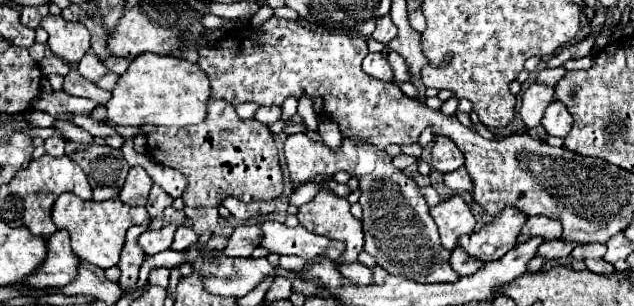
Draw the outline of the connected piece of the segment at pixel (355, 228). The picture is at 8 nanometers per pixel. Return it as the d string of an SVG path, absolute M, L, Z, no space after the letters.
M320 189L316 193L316 197L306 203L306 205L300 205L298 209L298 221L304 229L308 229L310 233L316 233L316 235L326 235L330 239L342 239L346 243L346 251L344 255L336 261L336 265L344 263L344 261L356 261L358 253L362 251L364 247L364 235L362 235L362 223L350 213L350 203L346 197L338 197L334 195L330 189Z

